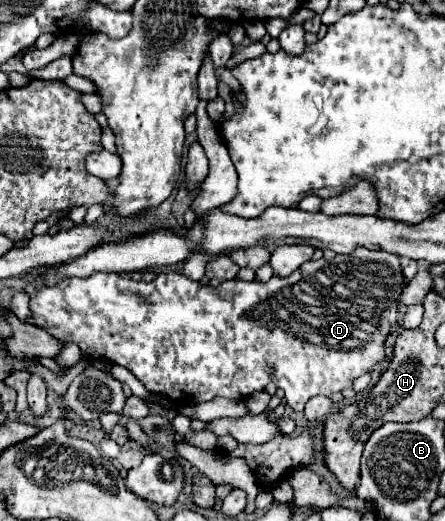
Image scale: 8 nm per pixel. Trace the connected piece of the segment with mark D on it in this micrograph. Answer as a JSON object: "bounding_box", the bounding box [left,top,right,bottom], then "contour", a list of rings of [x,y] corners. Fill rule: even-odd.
{"bounding_box":[26,249,404,411],"contour":[[[354,249],[352,255],[336,255],[334,261],[306,261],[296,273],[288,277],[278,277],[272,275],[270,281],[242,281],[242,279],[232,279],[224,281],[218,287],[212,285],[202,285],[192,279],[188,279],[184,273],[160,273],[154,281],[144,283],[144,281],[134,281],[128,275],[118,275],[118,273],[92,273],[88,279],[78,279],[78,277],[66,277],[58,281],[56,285],[42,285],[38,291],[30,297],[30,315],[26,317],[28,323],[46,329],[52,333],[56,339],[64,343],[76,343],[84,355],[96,357],[96,359],[108,359],[114,365],[120,365],[128,369],[144,387],[162,397],[170,397],[172,401],[212,401],[214,397],[226,397],[226,399],[244,399],[256,391],[264,391],[268,383],[274,383],[282,393],[286,403],[294,411],[302,411],[306,401],[314,395],[326,395],[332,397],[334,393],[340,393],[346,387],[352,387],[352,379],[360,377],[364,373],[370,373],[370,369],[384,359],[384,341],[390,333],[390,327],[398,321],[398,297],[404,289],[404,279],[402,279],[402,267],[396,255],[384,253],[384,251],[372,251],[372,249]],[[266,367],[274,367],[274,375],[266,373]]]}

